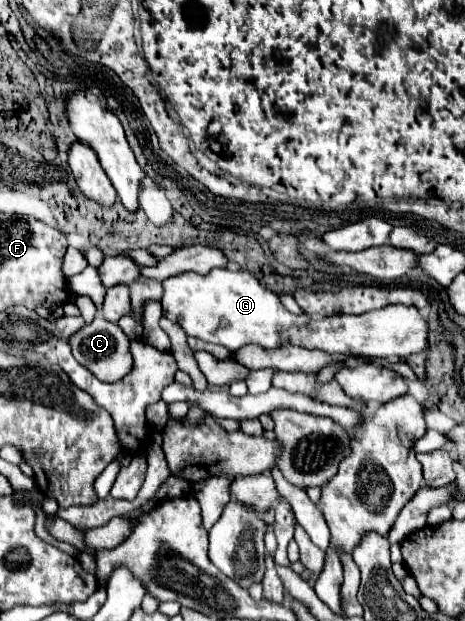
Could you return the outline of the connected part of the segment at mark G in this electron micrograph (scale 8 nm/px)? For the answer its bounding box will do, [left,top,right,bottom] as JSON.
[162,269,428,357]

